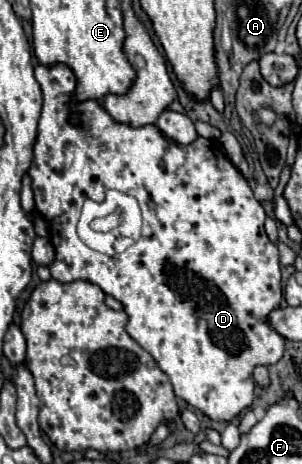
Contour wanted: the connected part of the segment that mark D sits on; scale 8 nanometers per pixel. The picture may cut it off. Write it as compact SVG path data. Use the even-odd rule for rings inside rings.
M64 63L38 65L34 69L34 73L36 73L36 81L40 83L42 93L44 93L44 107L42 107L42 115L40 115L40 121L38 121L38 139L36 139L36 145L34 145L34 161L32 161L32 167L30 167L28 175L32 177L36 209L40 211L40 215L46 219L46 223L50 227L50 241L52 241L54 251L56 251L54 263L50 265L52 277L60 283L72 283L72 281L78 281L78 279L80 281L90 281L90 283L96 283L106 295L112 295L114 299L118 299L124 305L124 311L128 315L128 335L132 335L132 339L136 339L136 343L144 351L148 351L154 357L154 361L158 363L158 367L170 377L170 383L174 387L176 397L184 399L194 409L200 409L212 421L232 421L240 411L244 411L252 405L252 399L254 399L252 371L254 371L254 367L256 365L272 365L272 363L280 361L282 353L284 353L284 339L280 339L280 335L276 335L276 331L272 331L268 327L268 323L264 323L264 315L268 315L268 311L272 311L272 307L280 307L280 303L282 303L282 283L280 283L278 247L264 233L266 213L264 213L262 205L254 199L248 181L230 163L230 159L222 153L218 143L214 143L210 139L204 139L204 137L198 137L190 145L178 145L178 143L172 143L172 139L168 139L156 125L128 127L128 125L116 123L102 109L102 105L96 99L76 101L76 97L74 97L76 77L74 77L72 69L66 67ZM72 115L78 117L78 123L70 123ZM108 189L118 189L122 193L128 193L128 195L136 197L138 203L140 203L140 209L142 209L142 217L144 217L142 237L138 239L138 243L134 243L132 247L128 247L120 255L98 253L98 251L90 249L88 245L84 245L78 239L78 233L76 233L76 223L78 223L78 217L80 217L82 203L86 199L94 199L98 203L104 201L104 193Z

